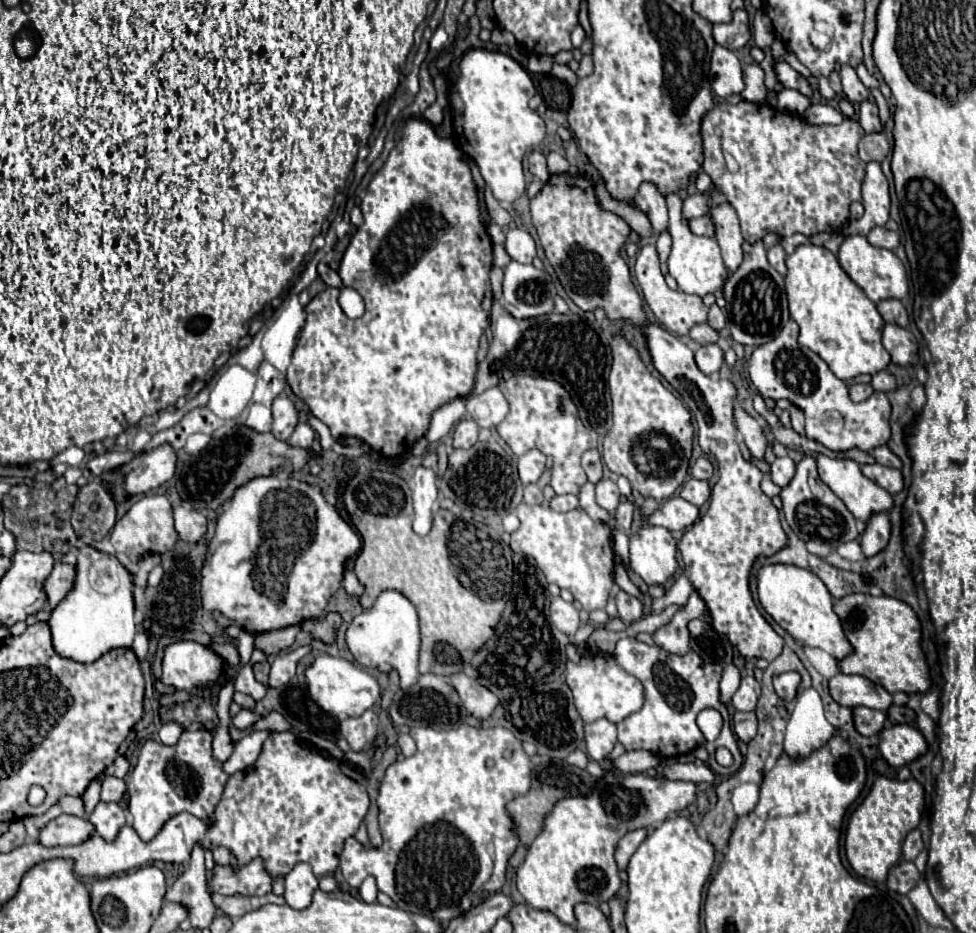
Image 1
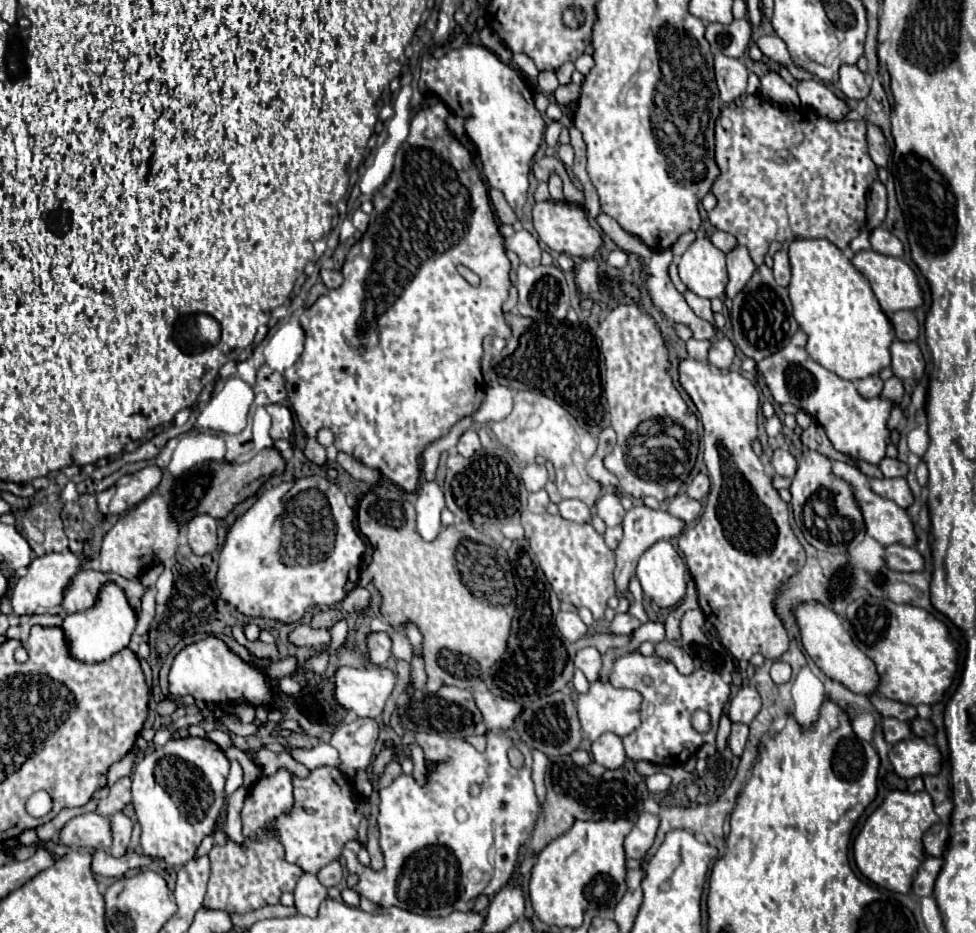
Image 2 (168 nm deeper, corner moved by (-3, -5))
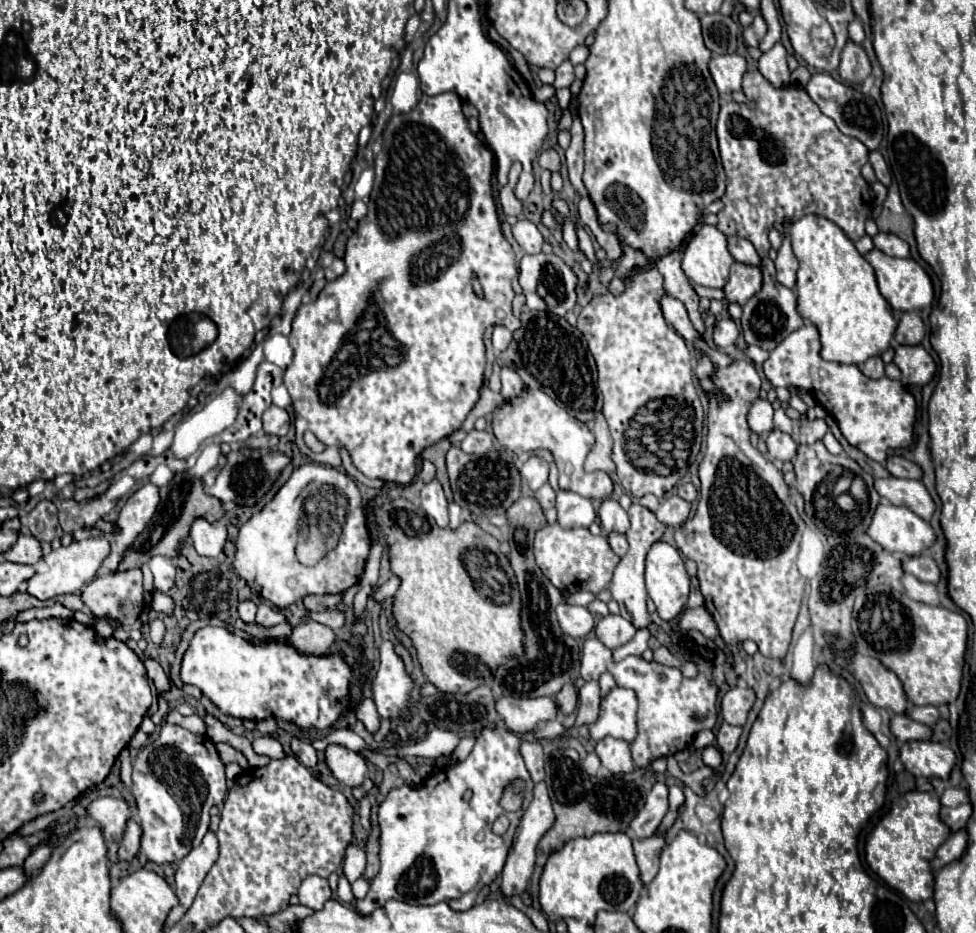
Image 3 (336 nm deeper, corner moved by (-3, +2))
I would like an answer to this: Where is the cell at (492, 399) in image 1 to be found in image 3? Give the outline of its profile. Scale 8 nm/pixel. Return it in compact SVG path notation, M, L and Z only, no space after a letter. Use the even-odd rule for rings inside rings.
M504 367L502 369L502 397L508 401L508 399L512 399L512 397L516 397L516 395L520 395L520 391L522 391L522 381L520 381L520 377L518 377L518 373L514 371L514 369L508 369L508 367Z

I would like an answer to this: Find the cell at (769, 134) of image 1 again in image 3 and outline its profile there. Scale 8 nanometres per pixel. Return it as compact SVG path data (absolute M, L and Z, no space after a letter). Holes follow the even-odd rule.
M748 71L748 73L744 75L744 85L742 85L742 87L744 87L744 89L742 89L744 95L746 95L750 101L754 101L756 107L750 109L750 107L744 105L744 103L730 101L730 103L722 105L720 117L718 117L718 125L716 125L716 135L718 135L718 143L720 143L720 157L722 157L722 165L724 165L724 171L726 171L726 193L724 193L724 197L722 197L724 209L718 213L718 225L716 225L718 231L722 231L724 235L738 235L738 237L744 237L744 239L752 241L752 245L756 247L758 255L760 255L760 257L766 257L766 255L768 255L768 249L770 249L768 233L770 233L770 229L772 229L776 223L782 225L782 221L784 221L784 223L786 223L786 221L796 221L796 219L800 219L802 215L820 215L820 217L826 217L826 219L834 221L834 223L846 233L846 237L848 237L850 241L858 241L858 239L864 235L864 221L866 221L866 217L868 217L868 213L870 213L870 187L868 187L868 183L864 181L864 177L862 177L862 173L860 173L862 165L868 163L868 149L866 149L866 145L864 145L862 141L858 141L856 137L848 137L848 135L840 133L840 129L836 127L836 123L834 123L830 117L826 117L826 115L818 109L818 105L808 97L808 93L806 93L802 87L794 87L794 85L792 85L792 87L776 89L776 87L772 87L772 85L762 77L760 71Z

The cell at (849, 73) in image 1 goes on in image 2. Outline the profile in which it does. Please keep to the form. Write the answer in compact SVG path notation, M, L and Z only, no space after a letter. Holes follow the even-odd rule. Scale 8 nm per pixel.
M842 64L840 66L840 90L846 94L850 100L862 100L868 96L870 86L866 84L864 72L858 70L858 66Z

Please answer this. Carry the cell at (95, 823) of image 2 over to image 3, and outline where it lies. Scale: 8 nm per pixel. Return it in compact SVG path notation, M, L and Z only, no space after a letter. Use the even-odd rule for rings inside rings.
M112 795L94 799L88 805L86 813L90 819L94 819L100 825L107 847L112 842L120 841L124 833L124 825L130 819L128 803L122 797L112 797Z

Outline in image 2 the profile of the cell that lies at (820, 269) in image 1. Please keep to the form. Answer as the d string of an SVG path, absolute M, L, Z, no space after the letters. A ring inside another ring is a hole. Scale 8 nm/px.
M810 238L810 240L794 240L790 244L790 264L792 264L792 280L788 286L790 302L794 308L794 318L800 328L808 334L808 354L812 360L822 364L826 370L838 374L846 380L862 380L872 374L878 374L882 368L890 366L890 344L896 338L892 332L892 322L882 312L868 280L852 266L852 262L836 248L830 240Z

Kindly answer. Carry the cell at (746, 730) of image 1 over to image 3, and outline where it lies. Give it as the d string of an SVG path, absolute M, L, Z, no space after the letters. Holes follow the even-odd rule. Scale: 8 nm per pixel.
M722 723L716 739L718 739L718 747L724 755L730 755L736 745L738 745L738 739L740 739L740 733L742 733L742 727L736 727L736 725L728 725L728 723Z

